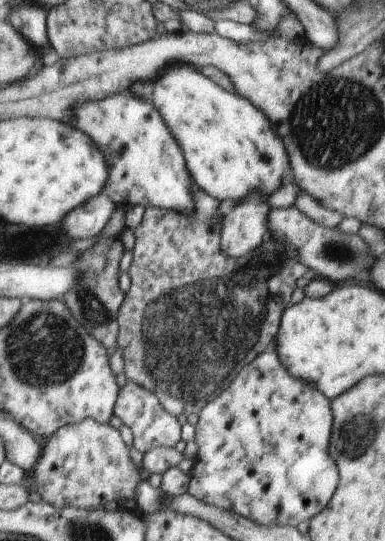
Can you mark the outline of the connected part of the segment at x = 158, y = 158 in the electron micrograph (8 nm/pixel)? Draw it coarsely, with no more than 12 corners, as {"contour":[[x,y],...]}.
{"contour":[[124,90],[76,102],[118,206],[193,213],[180,145]]}

